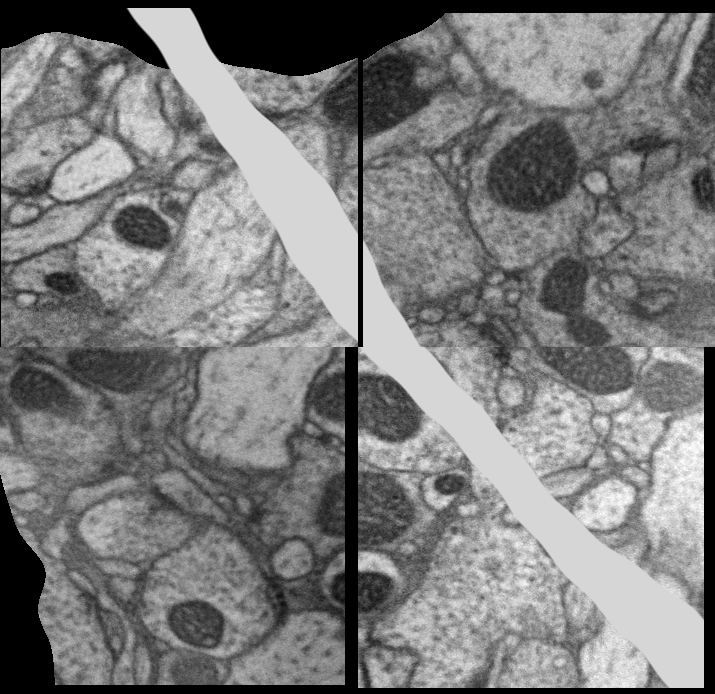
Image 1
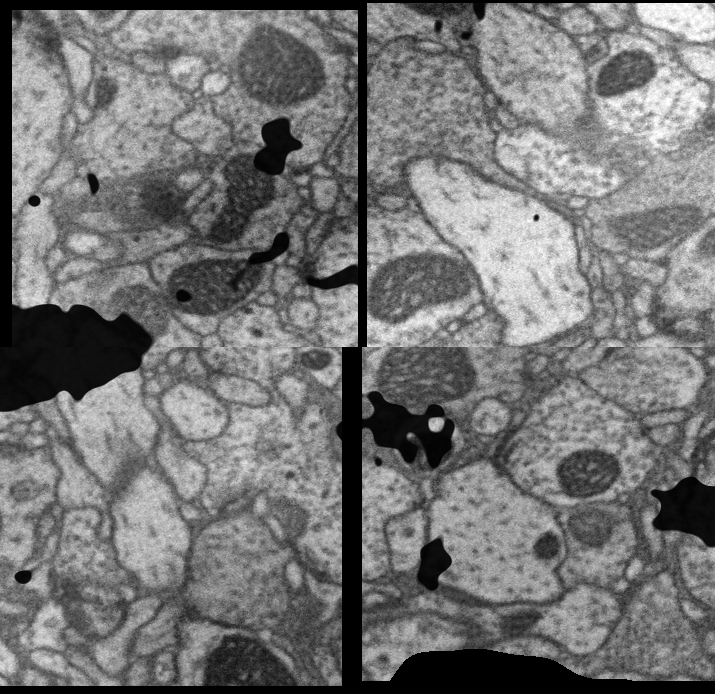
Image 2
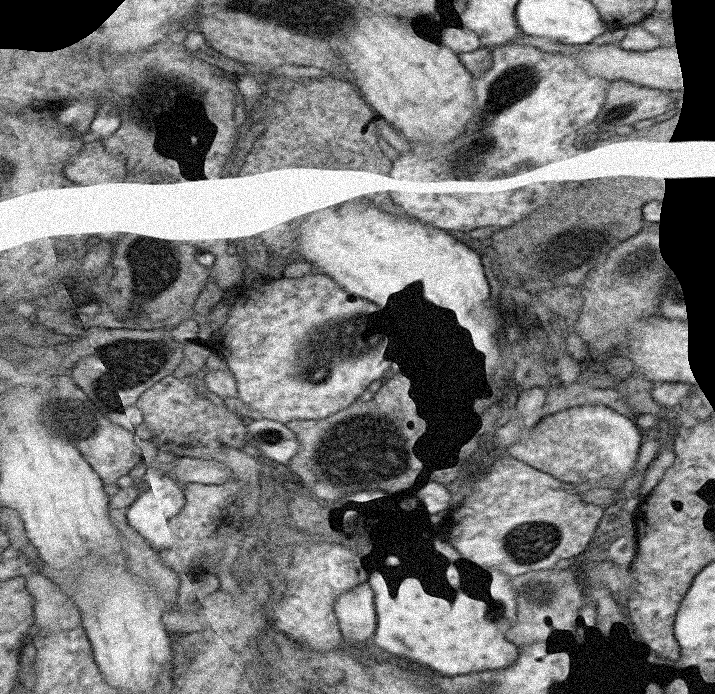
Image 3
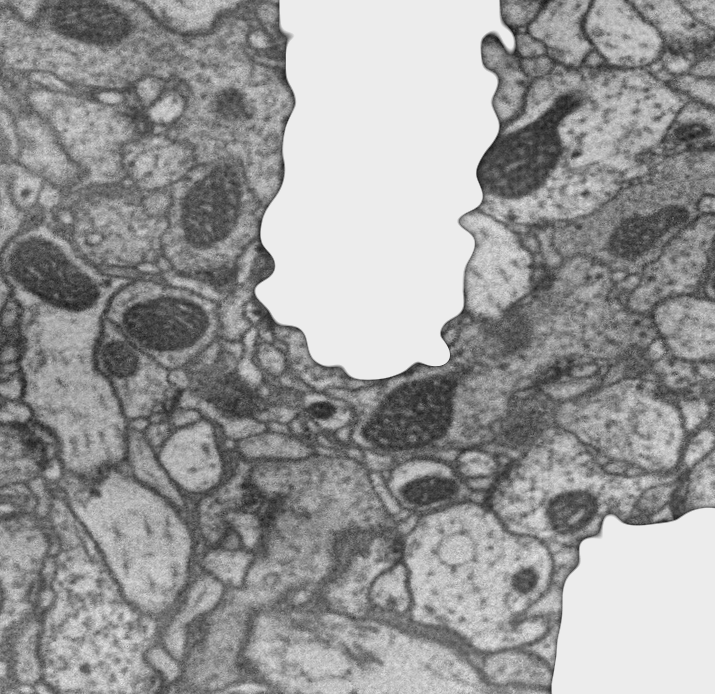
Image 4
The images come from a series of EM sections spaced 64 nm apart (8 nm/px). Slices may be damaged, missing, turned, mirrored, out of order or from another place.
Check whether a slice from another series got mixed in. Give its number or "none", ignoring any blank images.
none

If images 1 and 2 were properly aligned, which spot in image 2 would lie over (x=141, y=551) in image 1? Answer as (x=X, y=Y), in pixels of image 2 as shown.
(x=641, y=400)

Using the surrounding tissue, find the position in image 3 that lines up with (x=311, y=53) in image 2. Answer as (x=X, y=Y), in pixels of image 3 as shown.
(x=196, y=84)

